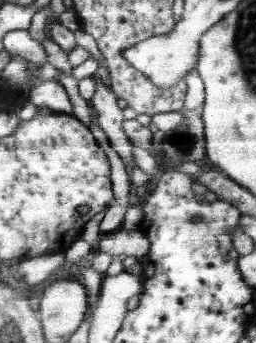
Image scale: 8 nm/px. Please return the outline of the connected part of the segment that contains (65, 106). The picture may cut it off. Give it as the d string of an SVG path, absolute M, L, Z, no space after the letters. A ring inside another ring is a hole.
M59 80L46 81L32 89L30 101L41 110L53 112L75 113L75 105L71 101L71 95L67 93L65 85Z

